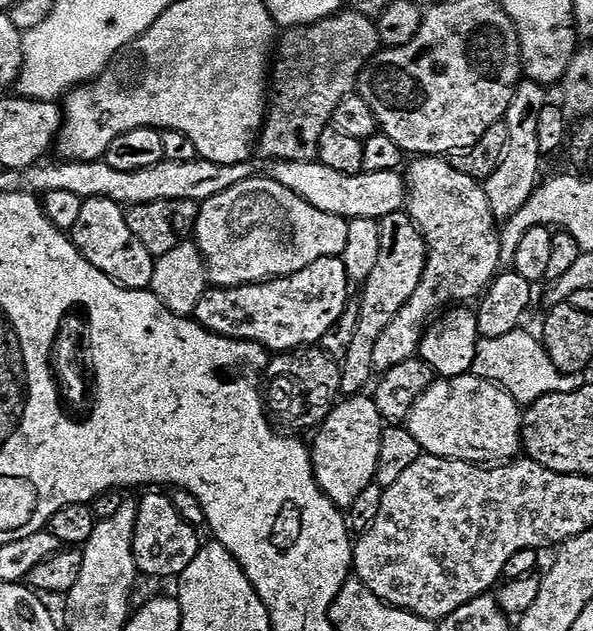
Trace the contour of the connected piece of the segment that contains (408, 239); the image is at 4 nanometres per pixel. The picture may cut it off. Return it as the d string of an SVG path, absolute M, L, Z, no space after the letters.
M404 210L391 213L379 220L381 225L381 244L379 245L379 261L371 277L363 284L362 295L359 295L361 316L358 321L358 332L352 338L347 355L343 360L341 373L341 395L352 397L362 394L365 386L375 379L371 353L375 353L375 341L379 341L379 333L391 325L393 315L407 305L411 293L419 289L419 281L425 272L429 250L421 230L413 224L413 219Z

